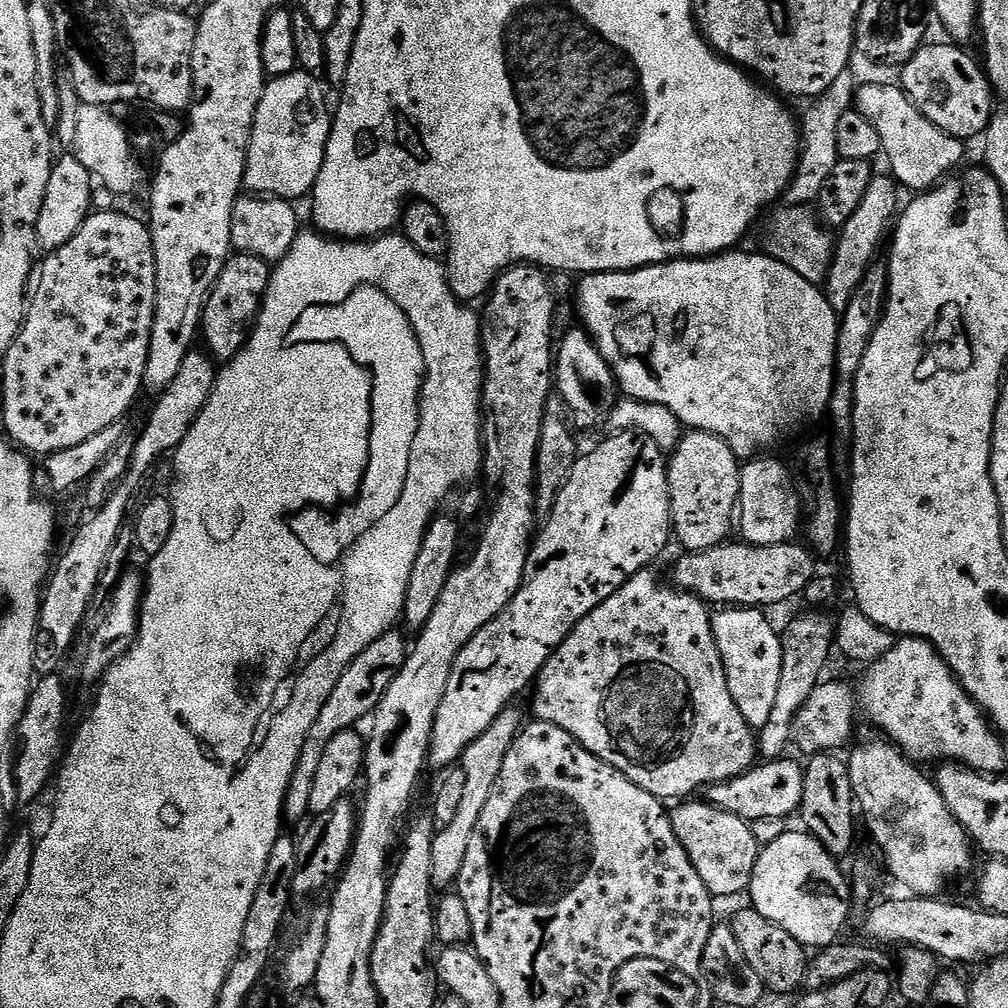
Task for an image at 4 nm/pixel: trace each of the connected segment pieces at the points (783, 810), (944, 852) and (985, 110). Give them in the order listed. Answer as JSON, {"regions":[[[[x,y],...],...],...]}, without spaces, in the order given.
{"regions":[[[[788,759],[757,763],[741,776],[711,785],[706,792],[707,803],[714,804],[735,816],[741,816],[749,822],[766,818],[789,818],[799,813],[804,789],[804,770],[799,763],[796,765]]],[[[879,739],[862,743],[847,757],[853,799],[861,815],[864,814],[866,818],[866,826],[875,844],[879,846],[891,876],[913,895],[939,895],[940,888],[934,882],[944,884],[966,875],[971,870],[972,852],[974,853],[971,840],[957,819],[950,814],[949,807],[935,783],[918,769],[921,767],[907,758],[891,741]]],[[[952,42],[944,44],[925,43],[899,69],[899,87],[919,110],[921,116],[946,133],[948,137],[968,142],[971,136],[979,137],[988,131],[992,123],[994,89],[987,75],[972,56],[967,56],[963,47]]]]}

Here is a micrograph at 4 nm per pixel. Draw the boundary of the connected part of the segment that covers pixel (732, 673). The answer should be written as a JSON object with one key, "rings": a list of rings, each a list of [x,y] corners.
{"rings":[[[724,606],[720,613],[712,616],[712,633],[715,645],[718,646],[719,657],[722,658],[723,669],[726,670],[727,685],[730,696],[735,706],[746,722],[754,730],[759,730],[768,722],[775,705],[782,673],[783,646],[781,635],[777,629],[772,629],[772,624],[767,620],[765,613],[759,608],[745,608],[743,606]]]}

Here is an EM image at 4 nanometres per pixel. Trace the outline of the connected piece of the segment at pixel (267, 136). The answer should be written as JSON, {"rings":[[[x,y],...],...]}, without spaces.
{"rings":[[[303,70],[273,76],[265,83],[248,143],[244,188],[249,193],[289,202],[311,193],[322,170],[333,118],[319,83],[317,77]]]}

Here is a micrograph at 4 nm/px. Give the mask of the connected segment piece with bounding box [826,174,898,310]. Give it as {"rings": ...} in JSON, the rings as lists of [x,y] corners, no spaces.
{"rings":[[[875,175],[858,210],[854,212],[840,230],[838,241],[835,243],[832,264],[828,270],[826,294],[829,303],[837,310],[843,310],[851,299],[852,294],[860,284],[861,278],[869,271],[869,264],[880,244],[880,240],[893,218],[897,215],[898,196],[895,181],[887,175]]]}

